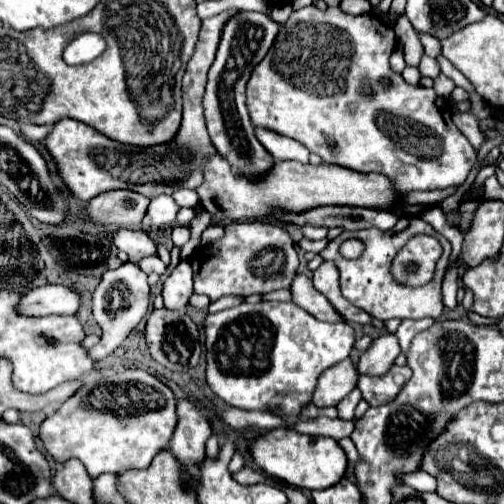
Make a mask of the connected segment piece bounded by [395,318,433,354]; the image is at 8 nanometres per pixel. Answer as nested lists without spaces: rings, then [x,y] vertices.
[[[423,318],[421,320],[403,320],[395,332],[395,336],[399,338],[399,344],[401,344],[401,352],[405,354],[409,350],[411,340],[415,338],[415,334],[427,330],[431,324],[433,324],[433,320],[429,320],[429,318],[425,318],[425,320]]]

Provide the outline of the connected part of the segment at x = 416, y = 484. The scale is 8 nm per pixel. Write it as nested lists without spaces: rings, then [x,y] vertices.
[[[417,472],[417,474],[411,474],[411,476],[405,476],[403,480],[405,480],[405,484],[407,486],[411,486],[411,488],[415,488],[417,492],[435,492],[437,490],[437,482],[435,482],[435,478],[431,476],[431,474],[427,474],[427,472]]]

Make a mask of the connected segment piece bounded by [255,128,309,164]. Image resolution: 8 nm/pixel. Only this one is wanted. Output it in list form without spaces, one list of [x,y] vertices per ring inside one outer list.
[[[255,128],[255,136],[275,160],[297,160],[303,164],[309,162],[309,150],[293,138],[281,136],[265,128]]]

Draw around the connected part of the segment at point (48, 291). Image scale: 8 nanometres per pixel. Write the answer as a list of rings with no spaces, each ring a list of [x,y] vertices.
[[[47,284],[25,294],[19,304],[19,310],[23,310],[29,316],[41,316],[41,314],[75,316],[79,306],[81,306],[81,298],[75,290],[63,284]]]

